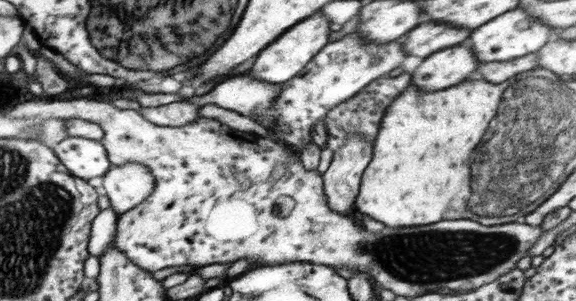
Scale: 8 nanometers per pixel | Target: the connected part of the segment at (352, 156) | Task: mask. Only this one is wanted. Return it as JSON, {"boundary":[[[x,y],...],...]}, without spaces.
{"boundary":[[[353,134],[350,138],[334,151],[332,164],[323,174],[328,204],[346,216],[353,211],[361,174],[373,154],[372,143],[365,143],[363,136]]]}

